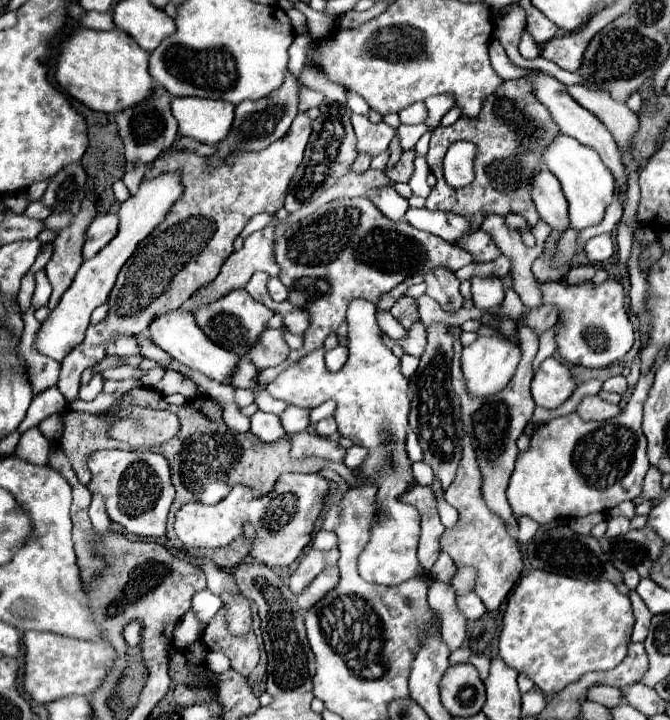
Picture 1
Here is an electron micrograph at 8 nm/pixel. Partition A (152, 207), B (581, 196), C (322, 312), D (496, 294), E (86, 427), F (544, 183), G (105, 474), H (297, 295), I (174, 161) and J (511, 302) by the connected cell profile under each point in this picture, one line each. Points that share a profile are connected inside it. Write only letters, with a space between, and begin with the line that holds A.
A
B
C H
D
E
F
G
I
J

